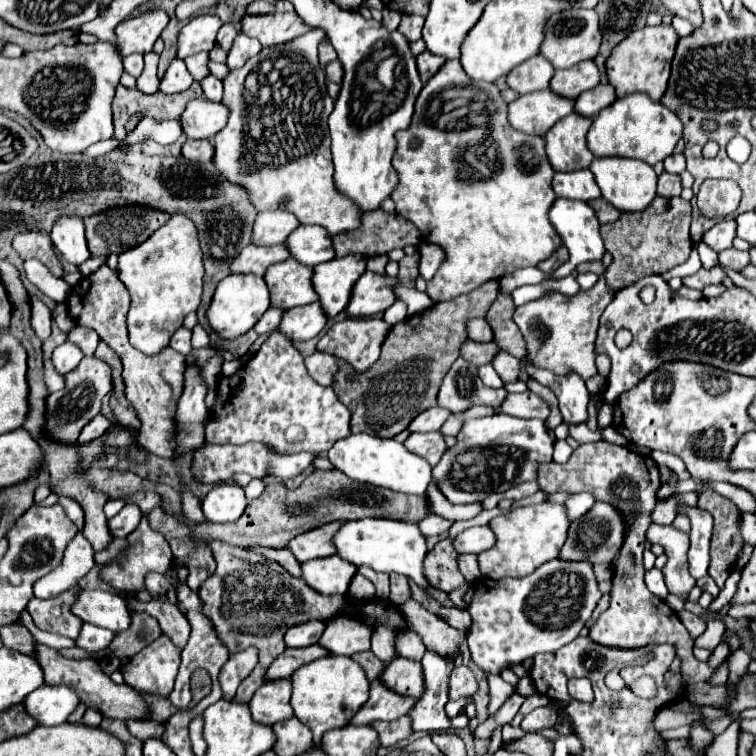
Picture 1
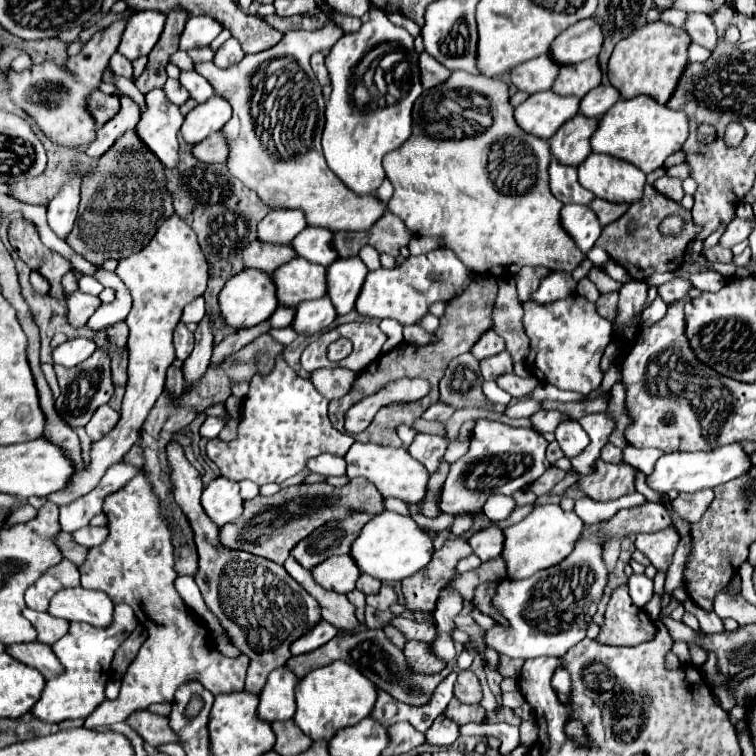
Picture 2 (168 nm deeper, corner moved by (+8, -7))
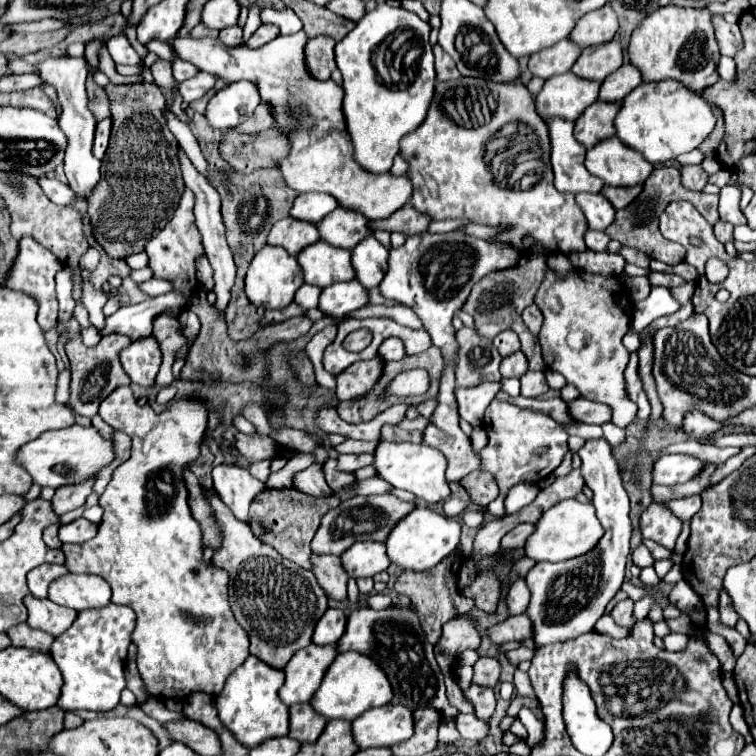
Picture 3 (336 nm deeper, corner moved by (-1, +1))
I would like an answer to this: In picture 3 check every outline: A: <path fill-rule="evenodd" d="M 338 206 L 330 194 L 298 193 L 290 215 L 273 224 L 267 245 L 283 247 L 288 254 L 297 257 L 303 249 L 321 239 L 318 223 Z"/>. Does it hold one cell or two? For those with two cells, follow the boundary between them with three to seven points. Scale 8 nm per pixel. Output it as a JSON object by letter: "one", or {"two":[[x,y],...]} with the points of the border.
{"A":{"two":[[290,214],[292,217],[304,221],[312,221],[317,224]]}}

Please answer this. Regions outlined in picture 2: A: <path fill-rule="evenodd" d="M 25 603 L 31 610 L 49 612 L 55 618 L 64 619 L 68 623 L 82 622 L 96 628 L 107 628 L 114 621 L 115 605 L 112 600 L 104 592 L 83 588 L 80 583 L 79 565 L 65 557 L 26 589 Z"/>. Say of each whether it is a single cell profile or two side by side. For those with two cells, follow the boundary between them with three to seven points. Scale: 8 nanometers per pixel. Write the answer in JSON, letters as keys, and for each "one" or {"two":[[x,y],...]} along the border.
{"A":{"two":[[80,585],[60,589],[50,599],[47,611]]}}

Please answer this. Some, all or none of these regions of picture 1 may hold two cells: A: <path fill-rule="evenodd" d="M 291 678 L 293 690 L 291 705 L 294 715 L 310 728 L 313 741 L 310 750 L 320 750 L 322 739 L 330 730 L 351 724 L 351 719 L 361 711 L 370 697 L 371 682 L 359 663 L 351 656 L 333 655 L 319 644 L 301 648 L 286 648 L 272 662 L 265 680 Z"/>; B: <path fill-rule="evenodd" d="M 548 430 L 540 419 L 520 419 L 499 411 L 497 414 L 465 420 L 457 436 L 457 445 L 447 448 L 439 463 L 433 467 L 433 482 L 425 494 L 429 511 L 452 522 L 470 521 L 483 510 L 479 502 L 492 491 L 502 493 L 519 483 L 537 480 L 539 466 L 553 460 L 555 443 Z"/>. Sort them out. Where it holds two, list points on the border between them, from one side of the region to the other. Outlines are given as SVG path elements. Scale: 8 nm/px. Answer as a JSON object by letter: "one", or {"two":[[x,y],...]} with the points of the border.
{"A":{"two":[[331,654],[321,656],[300,666],[291,677]]},"B":{"two":[[434,481],[446,499],[455,503],[476,502],[478,504]]}}

